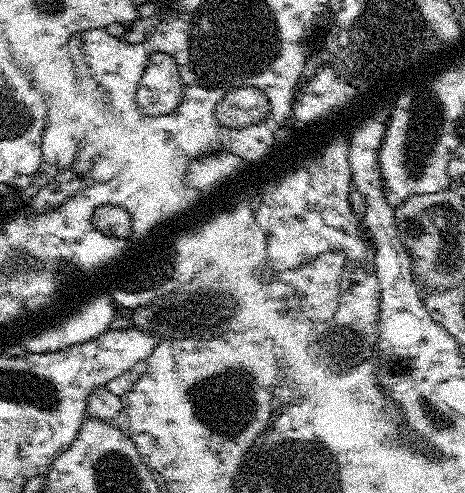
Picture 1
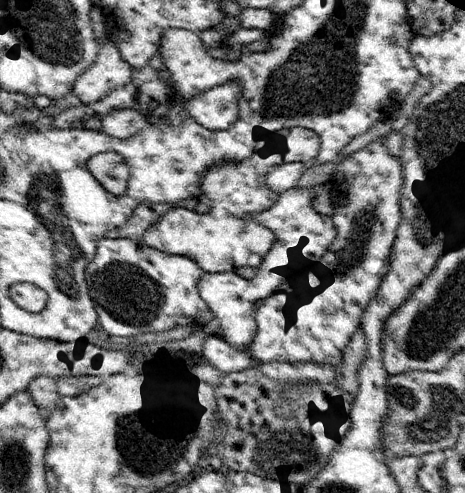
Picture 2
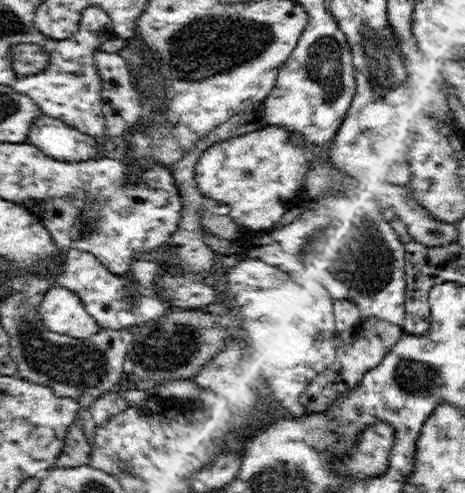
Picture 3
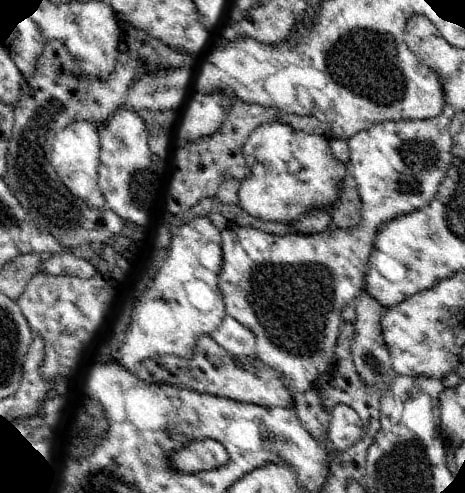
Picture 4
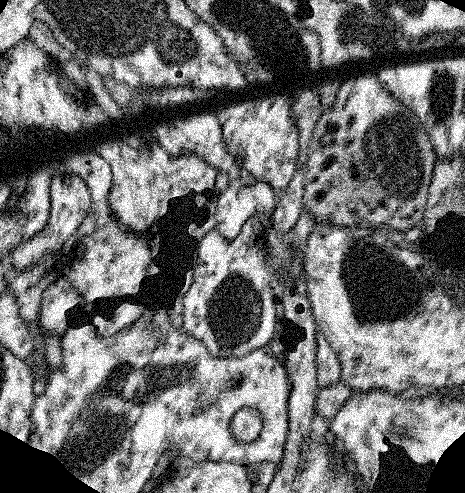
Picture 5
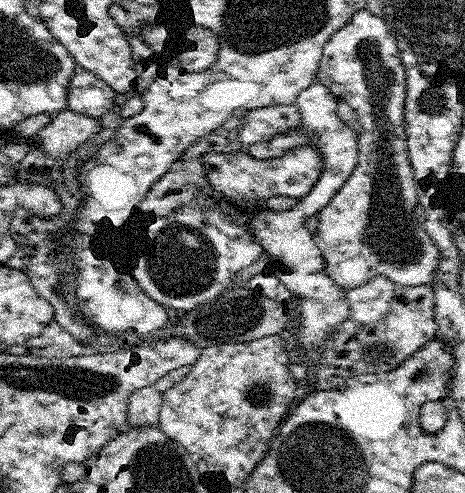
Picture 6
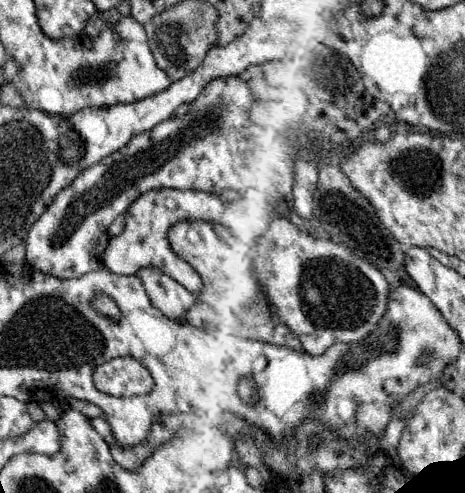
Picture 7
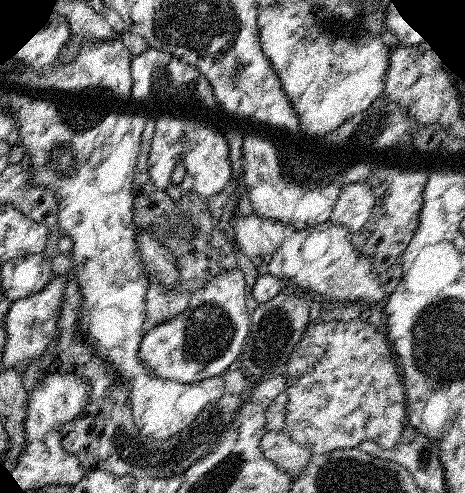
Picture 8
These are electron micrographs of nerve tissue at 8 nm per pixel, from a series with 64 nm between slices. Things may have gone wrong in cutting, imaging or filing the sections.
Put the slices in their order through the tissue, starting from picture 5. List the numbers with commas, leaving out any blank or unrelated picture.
5, 2, 1, 7, 6, 8, 4, 3

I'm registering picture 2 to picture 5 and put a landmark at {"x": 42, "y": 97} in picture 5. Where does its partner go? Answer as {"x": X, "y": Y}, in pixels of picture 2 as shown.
{"x": 374, "y": 79}

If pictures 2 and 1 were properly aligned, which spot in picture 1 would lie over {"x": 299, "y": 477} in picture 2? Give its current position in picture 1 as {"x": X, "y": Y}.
{"x": 360, "y": 362}

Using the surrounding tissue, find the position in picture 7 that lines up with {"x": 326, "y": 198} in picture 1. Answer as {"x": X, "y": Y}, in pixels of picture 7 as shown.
{"x": 196, "y": 132}

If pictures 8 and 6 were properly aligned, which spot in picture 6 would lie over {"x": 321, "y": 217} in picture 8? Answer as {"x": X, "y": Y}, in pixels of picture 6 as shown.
{"x": 349, "y": 286}

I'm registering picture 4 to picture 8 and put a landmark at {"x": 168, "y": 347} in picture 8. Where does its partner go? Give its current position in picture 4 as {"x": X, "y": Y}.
{"x": 133, "y": 148}

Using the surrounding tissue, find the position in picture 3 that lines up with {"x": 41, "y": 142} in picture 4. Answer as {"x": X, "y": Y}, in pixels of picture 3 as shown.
{"x": 36, "y": 324}

